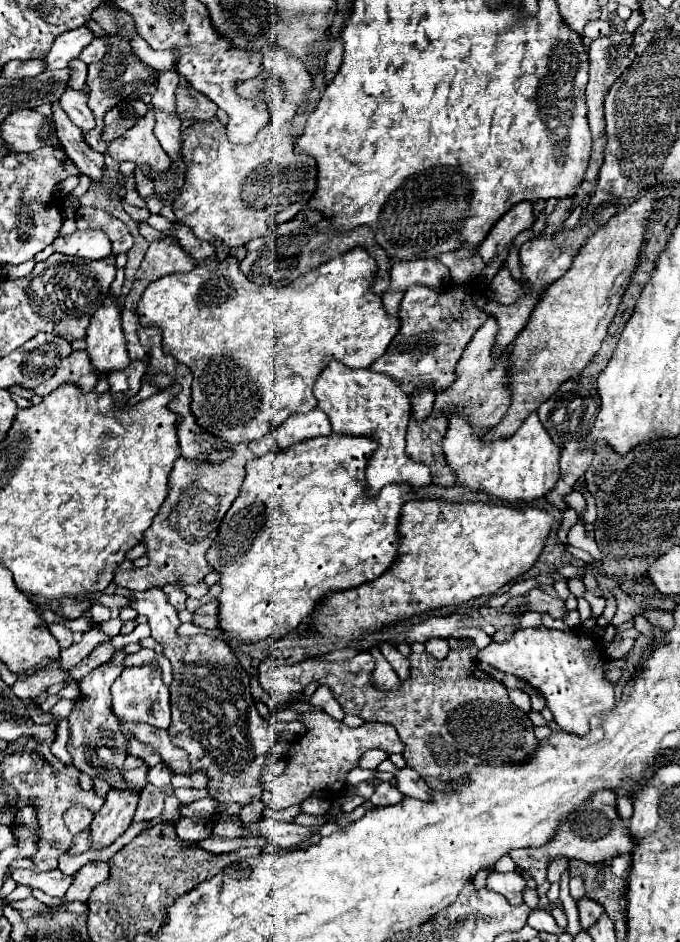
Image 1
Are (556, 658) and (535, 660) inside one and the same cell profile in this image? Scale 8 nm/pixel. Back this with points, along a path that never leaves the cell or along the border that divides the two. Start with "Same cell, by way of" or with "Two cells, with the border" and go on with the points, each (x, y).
Same cell, by way of (547, 663)

